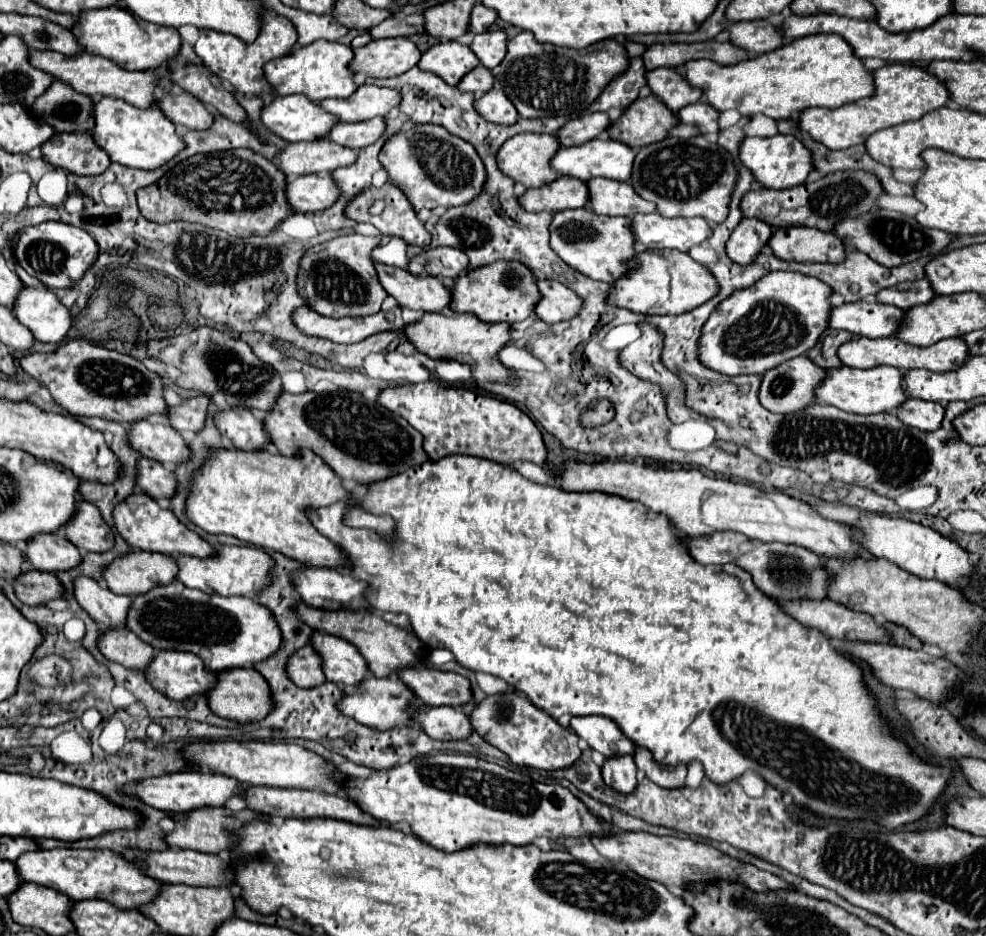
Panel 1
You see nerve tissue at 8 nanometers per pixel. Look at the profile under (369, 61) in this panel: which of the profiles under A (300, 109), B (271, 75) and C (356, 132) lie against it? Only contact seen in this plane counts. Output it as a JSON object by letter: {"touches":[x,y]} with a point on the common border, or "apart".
{"A":"apart","B":{"touches":[349,67]},"C":"apart"}

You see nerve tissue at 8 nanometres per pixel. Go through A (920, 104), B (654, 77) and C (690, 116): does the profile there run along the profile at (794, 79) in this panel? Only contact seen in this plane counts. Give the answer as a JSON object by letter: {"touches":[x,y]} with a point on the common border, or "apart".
{"A":{"touches":[843,104]},"B":{"touches":[691,84]},"C":{"touches":[710,105]}}

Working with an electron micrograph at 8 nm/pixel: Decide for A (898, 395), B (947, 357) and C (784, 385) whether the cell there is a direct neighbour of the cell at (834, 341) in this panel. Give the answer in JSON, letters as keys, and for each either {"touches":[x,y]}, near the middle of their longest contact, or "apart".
{"A":{"touches":[833,367]},"B":{"touches":[838,347]},"C":{"touches":[814,362]}}

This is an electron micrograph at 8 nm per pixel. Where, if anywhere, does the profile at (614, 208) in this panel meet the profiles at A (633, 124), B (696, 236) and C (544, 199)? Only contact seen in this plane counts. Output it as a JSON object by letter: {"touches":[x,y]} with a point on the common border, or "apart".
{"A":"apart","B":{"touches":[642,213]},"C":{"touches":[587,193]}}

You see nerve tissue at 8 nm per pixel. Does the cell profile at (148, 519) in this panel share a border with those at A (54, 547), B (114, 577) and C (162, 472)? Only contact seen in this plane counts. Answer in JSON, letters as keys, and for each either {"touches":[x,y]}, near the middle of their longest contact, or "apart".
{"A":"apart","B":{"touches":[154,552]},"C":{"touches":[153,498]}}

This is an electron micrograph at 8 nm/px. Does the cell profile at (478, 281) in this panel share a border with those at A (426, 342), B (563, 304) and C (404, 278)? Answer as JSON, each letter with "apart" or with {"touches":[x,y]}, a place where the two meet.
{"A":{"touches":[478,317]},"B":{"touches":[538,292]},"C":{"touches":[449,300]}}

